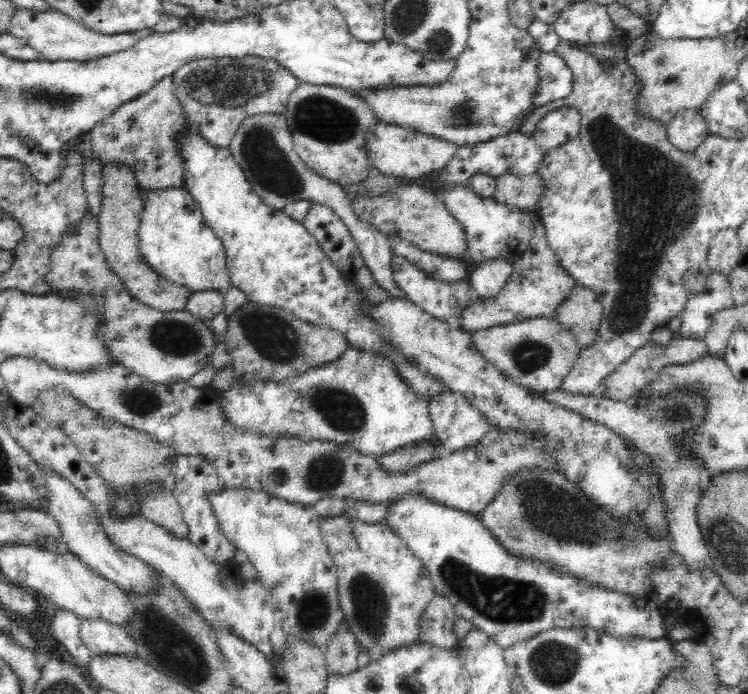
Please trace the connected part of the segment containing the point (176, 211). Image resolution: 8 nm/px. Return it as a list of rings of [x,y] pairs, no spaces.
[[[167,188],[153,191],[142,191],[142,210],[138,227],[138,247],[143,261],[152,270],[170,282],[182,285],[190,293],[215,290],[224,292],[231,286],[231,276],[227,269],[226,253],[223,243],[215,231],[203,220],[203,214],[197,209],[193,196],[187,189]]]

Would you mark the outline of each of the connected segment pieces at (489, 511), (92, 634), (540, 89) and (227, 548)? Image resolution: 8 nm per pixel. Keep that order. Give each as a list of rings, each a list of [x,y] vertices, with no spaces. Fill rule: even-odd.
[[[520,469],[482,510],[480,520],[508,553],[548,563],[555,572],[564,571],[593,586],[628,594],[633,598],[651,594],[651,572],[673,550],[671,538],[652,538],[647,535],[639,514],[632,512],[626,520],[616,520],[608,510],[588,500],[576,484],[556,470]]]
[[[80,620],[79,635],[82,643],[94,656],[126,656],[136,657],[137,647],[135,641],[125,626],[115,626],[104,620]]]
[[[541,52],[537,66],[537,91],[534,95],[534,108],[550,102],[568,98],[573,89],[573,74],[566,62],[555,52]]]
[[[177,455],[173,473],[175,474],[175,487],[172,493],[181,506],[184,522],[188,525],[186,538],[198,546],[213,563],[224,565],[232,562],[236,548],[226,538],[219,526],[218,519],[207,497],[210,491],[219,491],[223,486],[215,468],[202,455]]]

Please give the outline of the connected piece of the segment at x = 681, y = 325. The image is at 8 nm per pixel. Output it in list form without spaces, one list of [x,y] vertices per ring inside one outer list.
[[[712,271],[706,274],[702,291],[688,294],[684,310],[666,326],[682,337],[704,339],[708,327],[715,322],[715,314],[732,306],[730,279]]]

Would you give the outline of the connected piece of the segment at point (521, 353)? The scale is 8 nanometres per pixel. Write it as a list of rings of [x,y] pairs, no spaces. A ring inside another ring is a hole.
[[[531,318],[520,322],[474,331],[472,342],[480,354],[506,377],[531,391],[548,392],[560,389],[562,380],[574,366],[579,346],[574,332],[554,318]]]

